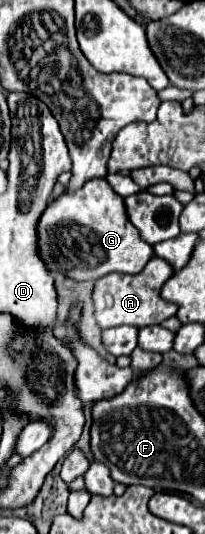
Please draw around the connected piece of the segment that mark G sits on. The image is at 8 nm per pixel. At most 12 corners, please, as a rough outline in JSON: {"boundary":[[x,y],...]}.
{"boundary":[[105,178],[39,218],[39,256],[75,282],[153,256]]}

